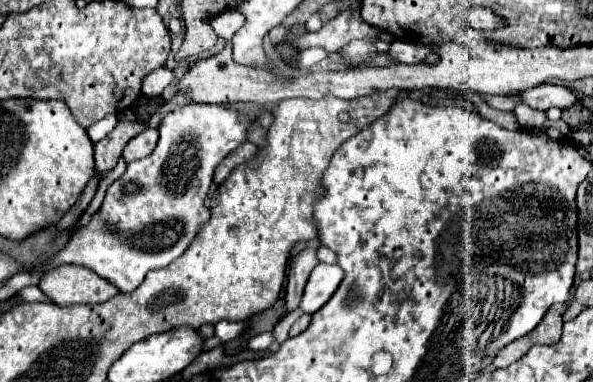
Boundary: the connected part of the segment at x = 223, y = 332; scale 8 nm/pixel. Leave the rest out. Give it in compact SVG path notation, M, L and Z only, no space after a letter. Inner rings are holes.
M219 321L215 325L215 335L221 341L231 341L231 339L239 337L245 331L245 327L247 327L247 323L243 323L243 321Z

